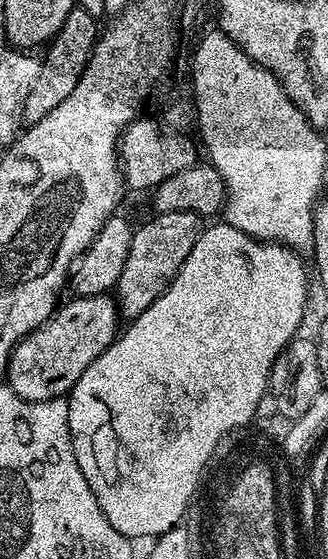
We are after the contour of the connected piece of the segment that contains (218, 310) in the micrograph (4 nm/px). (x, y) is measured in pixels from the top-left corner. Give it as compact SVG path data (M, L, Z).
M219 220L216 226L200 229L197 244L193 244L193 252L185 256L185 264L177 272L177 276L169 284L169 288L160 298L153 300L141 316L130 319L131 326L122 331L108 350L101 352L81 372L81 380L72 388L67 398L69 408L69 432L73 440L73 456L77 456L77 464L89 480L89 488L93 488L93 496L97 496L97 504L101 504L101 512L105 512L105 520L117 528L117 532L126 538L138 540L149 538L155 540L178 527L183 522L183 513L199 486L199 477L207 466L207 461L220 449L218 434L230 435L234 426L252 425L257 404L261 404L261 396L268 393L271 381L271 369L277 356L300 333L299 325L303 322L303 313L307 310L307 266L302 257L287 246L277 242L260 242L258 238L249 236L237 228L233 228L225 220Z

